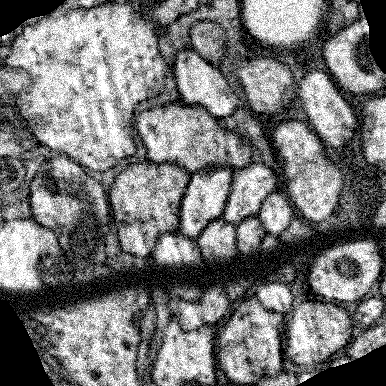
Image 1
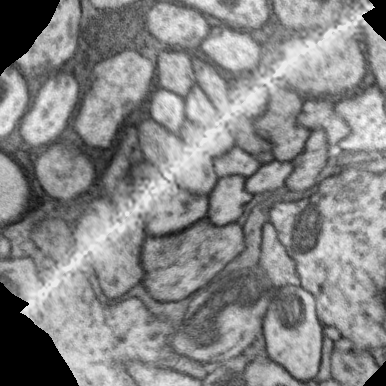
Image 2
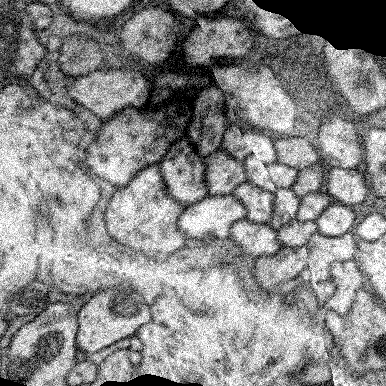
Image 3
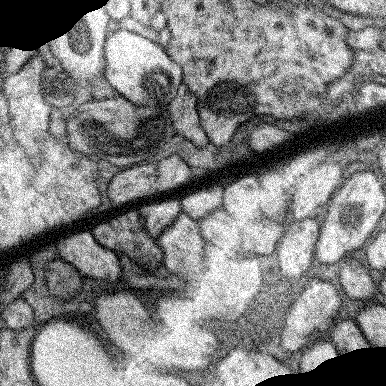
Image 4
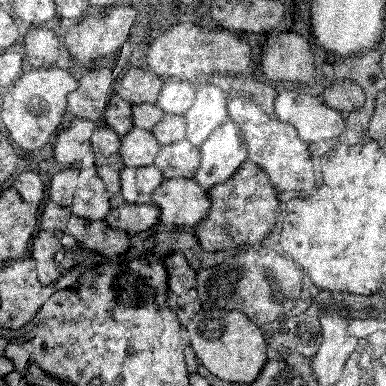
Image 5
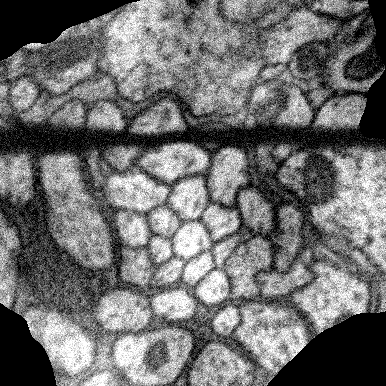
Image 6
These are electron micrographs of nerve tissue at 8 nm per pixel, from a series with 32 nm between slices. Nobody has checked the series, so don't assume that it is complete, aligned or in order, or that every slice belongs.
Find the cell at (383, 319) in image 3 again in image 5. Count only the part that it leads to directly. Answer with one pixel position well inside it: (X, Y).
(11, 296)

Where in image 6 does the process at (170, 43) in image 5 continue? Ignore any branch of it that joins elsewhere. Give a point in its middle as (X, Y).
(77, 221)

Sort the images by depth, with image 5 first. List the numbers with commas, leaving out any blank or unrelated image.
5, 1, 6, 4, 2, 3

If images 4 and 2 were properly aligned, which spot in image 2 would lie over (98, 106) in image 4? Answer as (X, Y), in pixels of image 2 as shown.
(238, 345)

